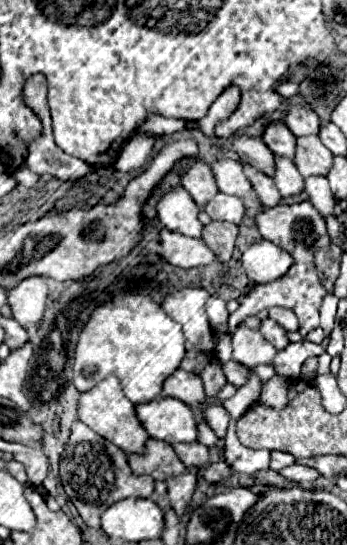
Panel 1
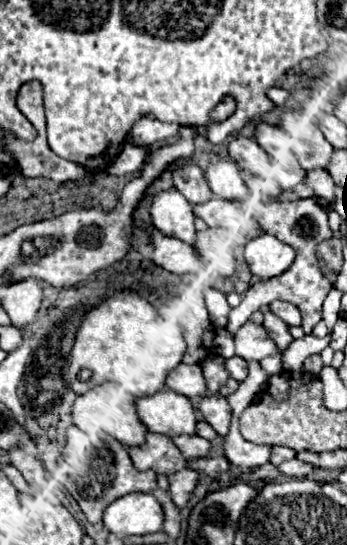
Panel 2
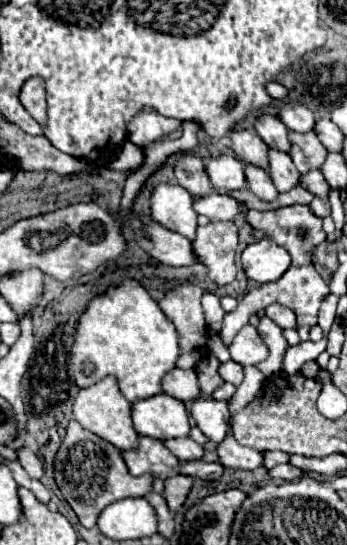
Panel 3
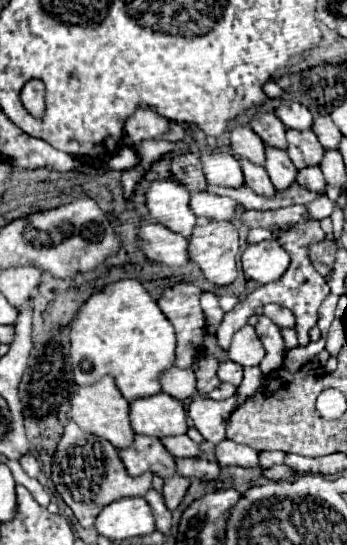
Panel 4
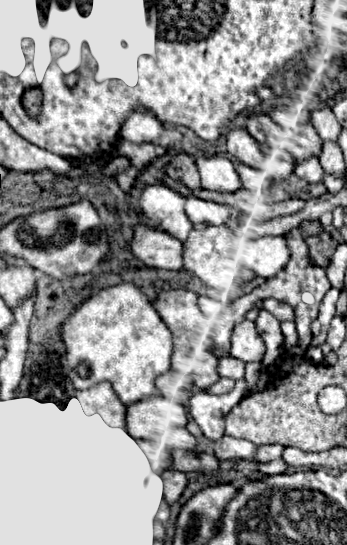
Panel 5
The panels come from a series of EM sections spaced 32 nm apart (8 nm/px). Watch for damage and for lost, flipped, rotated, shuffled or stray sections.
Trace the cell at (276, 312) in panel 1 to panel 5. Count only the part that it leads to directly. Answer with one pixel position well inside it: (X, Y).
(283, 313)

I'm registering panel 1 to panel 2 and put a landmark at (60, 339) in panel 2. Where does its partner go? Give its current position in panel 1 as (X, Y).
(64, 334)

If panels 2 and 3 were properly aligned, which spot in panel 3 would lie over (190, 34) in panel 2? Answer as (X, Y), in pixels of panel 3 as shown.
(194, 29)

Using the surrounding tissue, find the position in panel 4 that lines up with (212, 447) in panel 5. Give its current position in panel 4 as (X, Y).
(210, 452)

